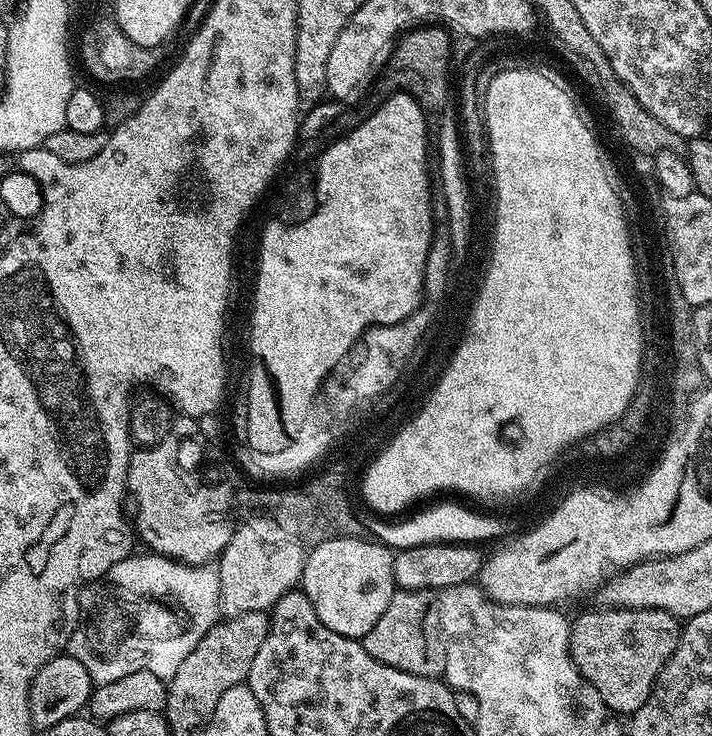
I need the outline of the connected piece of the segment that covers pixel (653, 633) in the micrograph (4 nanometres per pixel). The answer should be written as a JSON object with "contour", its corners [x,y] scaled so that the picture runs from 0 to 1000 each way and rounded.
{"contour":[[[836,825],[802,844],[798,886],[806,905],[840,938],[855,969],[886,970],[907,954],[930,905],[947,889],[955,871],[956,844],[923,826]]]}

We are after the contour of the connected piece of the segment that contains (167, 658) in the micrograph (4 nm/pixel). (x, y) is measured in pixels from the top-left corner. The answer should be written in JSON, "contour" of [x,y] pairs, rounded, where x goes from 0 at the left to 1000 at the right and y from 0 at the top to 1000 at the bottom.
{"contour":[[[187,753],[171,764],[154,769],[154,774],[147,783],[142,783],[133,791],[125,792],[112,806],[112,829],[115,836],[112,844],[107,846],[104,861],[96,868],[94,885],[104,894],[110,894],[110,899],[115,899],[115,905],[121,905],[131,931],[160,927],[166,921],[177,921],[177,916],[188,916],[194,910],[205,910],[211,916],[222,916],[225,924],[235,927],[240,924],[242,917],[250,910],[250,905],[256,905],[261,889],[267,889],[267,883],[272,883],[272,878],[278,878],[281,868],[296,856],[299,848],[305,846],[306,822],[309,818],[309,779],[302,770],[256,766],[250,761],[243,761],[239,755],[226,755],[223,753],[206,754],[195,755],[195,753]]]}

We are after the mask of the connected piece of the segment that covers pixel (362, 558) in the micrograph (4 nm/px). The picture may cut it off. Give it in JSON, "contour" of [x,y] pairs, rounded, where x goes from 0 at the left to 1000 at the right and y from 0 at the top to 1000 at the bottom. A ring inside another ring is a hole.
{"contour":[[[504,728],[469,730],[437,746],[427,769],[424,802],[441,823],[441,834],[447,834],[447,840],[452,840],[452,845],[463,851],[469,861],[489,864],[493,870],[506,870],[514,861],[520,861],[520,856],[525,856],[525,845],[537,840],[542,823],[548,823],[548,813],[559,802],[553,787],[552,754],[552,746],[542,739]]]}

